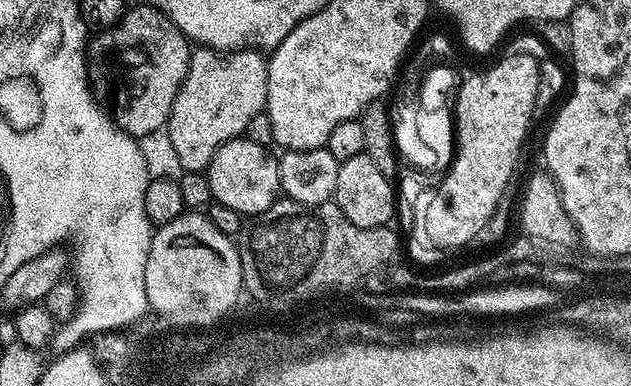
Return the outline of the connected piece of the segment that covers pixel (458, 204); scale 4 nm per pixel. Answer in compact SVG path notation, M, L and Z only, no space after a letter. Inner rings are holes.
M500 58L493 68L476 72L468 81L459 85L454 105L454 157L443 173L444 181L436 188L436 200L424 211L428 233L438 242L458 242L462 246L473 243L479 227L484 226L486 210L492 209L494 194L500 193L507 179L510 162L518 160L516 155L519 136L530 136L530 129L524 124L524 104L532 104L535 83L535 65L531 58Z

